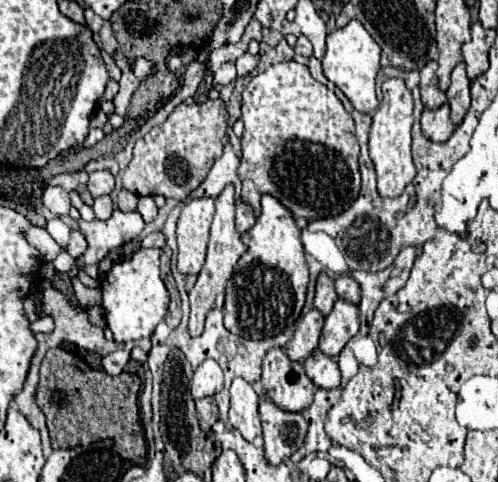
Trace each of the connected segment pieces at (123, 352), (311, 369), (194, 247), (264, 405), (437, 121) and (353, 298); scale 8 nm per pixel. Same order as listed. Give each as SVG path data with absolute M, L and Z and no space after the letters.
M119 349L115 353L109 353L103 357L103 367L109 375L119 375L123 371L123 367L130 360L130 351L127 349Z
M315 349L307 361L303 363L305 373L309 375L309 379L315 383L315 387L319 389L337 389L341 383L341 373L339 373L339 365L327 357L325 353L321 353L319 349Z
M193 199L189 201L177 221L177 269L183 275L199 273L205 263L209 227L213 219L215 203L213 199Z
M271 399L259 403L259 415L263 423L265 459L269 465L279 465L303 445L307 423L301 413L283 411Z
M447 105L433 109L433 111L429 111L429 109L423 111L421 131L429 141L435 141L435 143L447 141L451 137L453 129L455 129L455 125L449 119L449 107Z
M341 275L341 277L337 277L337 281L335 281L335 291L337 291L339 299L345 299L345 301L349 301L349 303L359 305L359 299L361 299L361 295L359 295L359 285L357 285L357 281L355 281L351 275Z

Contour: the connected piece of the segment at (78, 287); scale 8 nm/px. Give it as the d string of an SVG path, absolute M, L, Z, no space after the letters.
M71 277L71 285L73 285L73 291L75 291L77 301L83 307L91 307L91 305L99 305L101 303L101 291L99 289L85 287L77 277Z

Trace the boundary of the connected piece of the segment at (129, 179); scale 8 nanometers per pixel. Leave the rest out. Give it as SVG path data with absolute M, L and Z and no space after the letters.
M223 99L191 105L181 103L163 125L153 127L139 145L135 145L133 161L123 173L123 187L135 195L163 195L165 199L185 201L189 193L201 185L201 179L205 179L213 161L221 157L227 119L229 113Z

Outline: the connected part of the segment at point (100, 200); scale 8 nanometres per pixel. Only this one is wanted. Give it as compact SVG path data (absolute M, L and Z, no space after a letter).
M103 195L103 197L97 197L95 203L93 203L93 211L95 211L95 217L97 219L109 219L111 211L113 211L113 201L109 195Z

